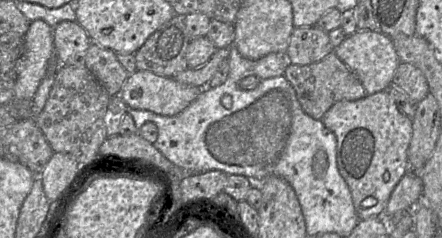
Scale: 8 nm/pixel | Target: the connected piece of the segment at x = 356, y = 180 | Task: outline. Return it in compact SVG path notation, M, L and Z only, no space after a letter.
M387 90L366 95L355 101L338 101L331 106L321 120L337 138L337 167L350 189L359 219L382 216L391 193L401 178L409 171L408 149L412 138L413 120L398 110Z

